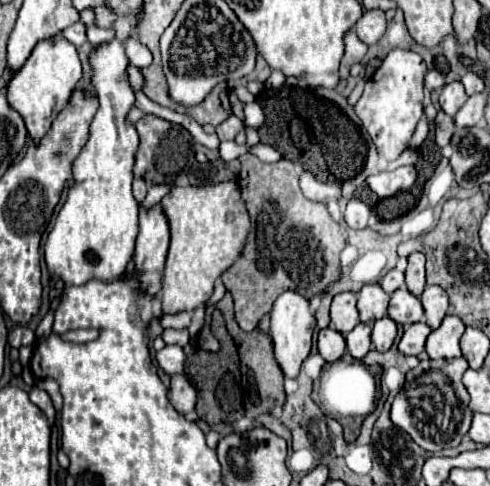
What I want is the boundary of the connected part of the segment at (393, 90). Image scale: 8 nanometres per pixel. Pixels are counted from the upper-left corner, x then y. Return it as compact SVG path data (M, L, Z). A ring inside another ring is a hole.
M394 48L386 54L380 68L366 82L364 94L354 106L362 128L370 134L374 146L378 148L378 154L384 156L386 160L396 160L410 146L410 138L416 130L416 124L424 114L422 102L426 72L428 66L418 52Z

